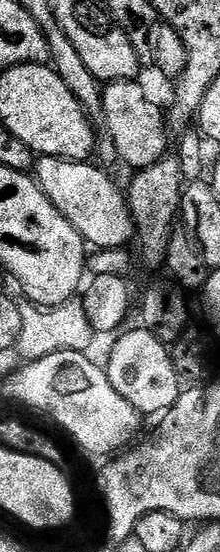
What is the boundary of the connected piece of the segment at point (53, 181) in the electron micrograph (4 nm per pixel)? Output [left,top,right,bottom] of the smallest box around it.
[33,157,135,250]

